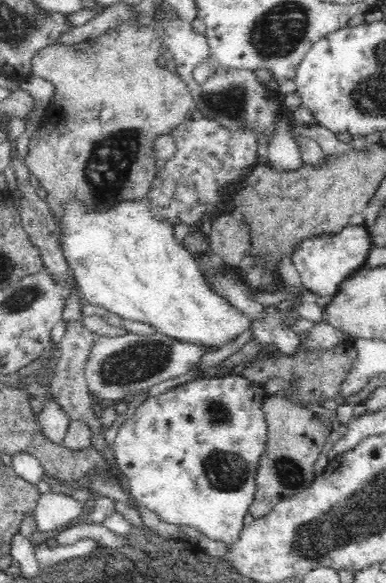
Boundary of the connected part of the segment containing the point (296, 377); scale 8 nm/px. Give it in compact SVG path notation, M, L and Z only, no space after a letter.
M347 339L332 349L317 352L304 352L298 350L292 357L283 355L266 360L260 360L255 364L246 364L239 369L239 374L247 377L256 384L262 384L268 381L272 375L288 379L293 385L293 390L289 395L290 400L296 403L306 405L321 405L326 399L334 399L340 395L340 385L344 381L350 367L356 361L357 349L354 347L353 340Z

